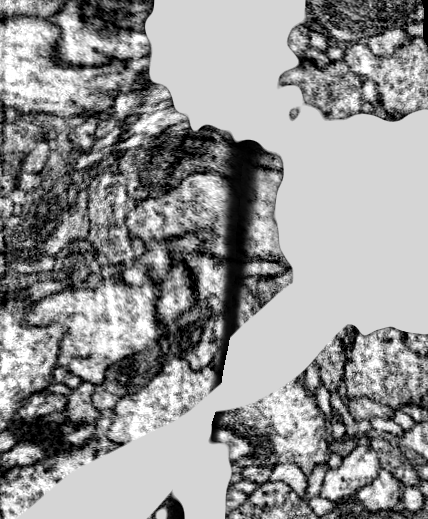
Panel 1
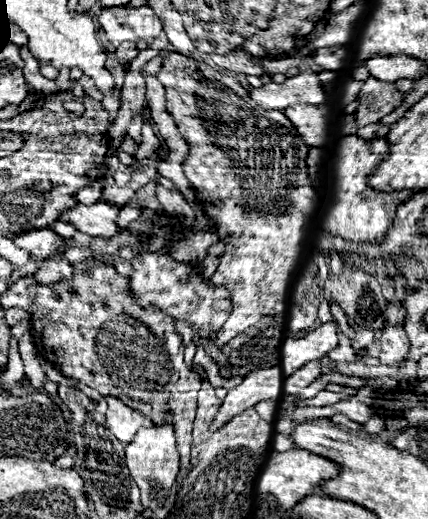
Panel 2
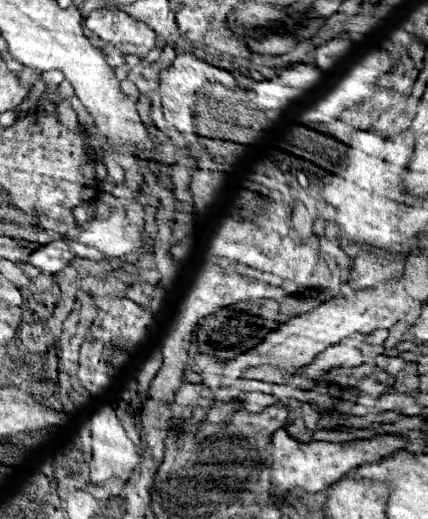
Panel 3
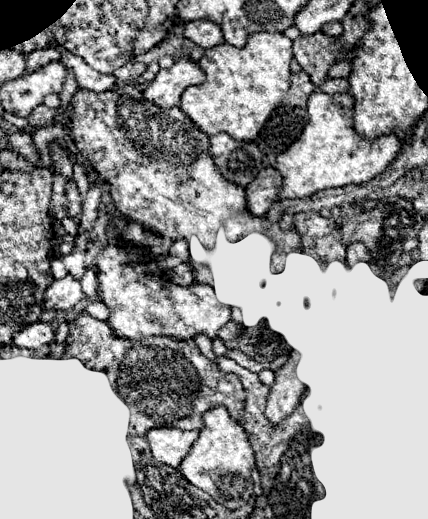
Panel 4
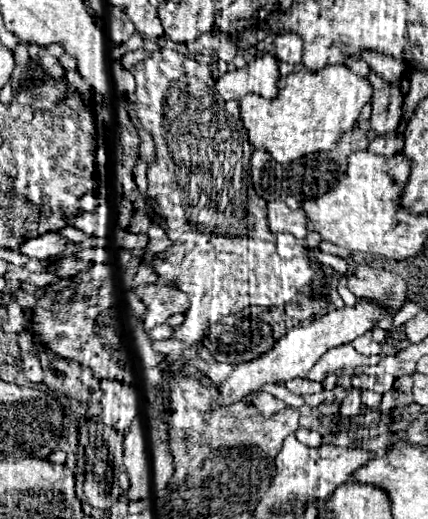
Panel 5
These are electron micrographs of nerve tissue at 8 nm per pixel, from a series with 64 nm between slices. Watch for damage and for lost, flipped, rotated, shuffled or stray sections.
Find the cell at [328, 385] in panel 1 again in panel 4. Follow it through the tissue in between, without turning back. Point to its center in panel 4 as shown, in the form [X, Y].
[75, 204]

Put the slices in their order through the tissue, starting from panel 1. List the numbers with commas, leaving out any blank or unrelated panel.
1, 4, 2, 5, 3

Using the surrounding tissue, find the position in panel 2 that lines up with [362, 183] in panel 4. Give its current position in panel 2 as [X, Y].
[347, 243]

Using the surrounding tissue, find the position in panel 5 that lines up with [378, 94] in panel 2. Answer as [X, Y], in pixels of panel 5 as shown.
[382, 105]

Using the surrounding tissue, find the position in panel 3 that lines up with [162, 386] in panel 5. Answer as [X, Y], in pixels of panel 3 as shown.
[156, 380]

